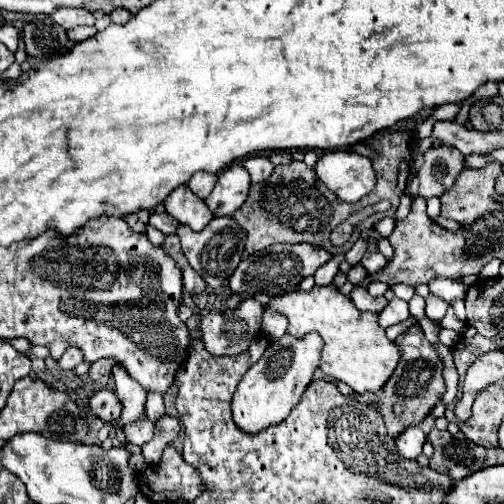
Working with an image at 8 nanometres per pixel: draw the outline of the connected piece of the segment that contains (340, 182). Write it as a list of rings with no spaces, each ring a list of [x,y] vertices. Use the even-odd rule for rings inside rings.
[[[328,151],[318,159],[314,171],[318,179],[346,203],[356,203],[376,185],[370,159],[358,153]]]

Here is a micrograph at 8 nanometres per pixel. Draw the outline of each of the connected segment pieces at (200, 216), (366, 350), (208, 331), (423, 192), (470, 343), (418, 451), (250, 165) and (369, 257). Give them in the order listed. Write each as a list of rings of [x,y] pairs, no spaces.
[[[180,185],[176,187],[164,201],[164,207],[166,211],[176,217],[182,225],[188,225],[192,227],[194,231],[202,231],[210,219],[214,217],[210,213],[210,209],[206,207],[206,203],[196,197],[186,185]]]
[[[314,285],[314,289],[308,293],[286,293],[274,299],[270,303],[270,309],[276,309],[288,317],[290,335],[306,335],[310,331],[318,331],[326,343],[320,357],[320,369],[324,369],[324,373],[332,379],[350,385],[358,393],[380,391],[398,365],[402,349],[386,337],[384,329],[378,325],[378,315],[358,311],[354,303],[334,285]]]
[[[248,297],[238,309],[228,313],[214,311],[200,319],[200,339],[208,353],[220,355],[240,355],[250,345],[252,337],[260,329],[264,307]]]
[[[440,143],[438,147],[430,147],[424,153],[424,165],[418,171],[420,189],[416,195],[424,199],[440,197],[454,185],[454,179],[460,175],[462,167],[464,155],[454,145]]]
[[[476,334],[472,338],[468,337],[468,339],[462,337],[462,339],[452,347],[452,349],[454,349],[454,365],[456,365],[458,373],[464,375],[466,369],[470,367],[470,363],[472,363],[476,357],[480,357],[480,355],[484,355],[484,353],[488,353],[488,351],[496,348],[496,343],[492,343],[492,341],[480,334]]]
[[[408,427],[402,435],[396,439],[398,453],[406,459],[418,459],[422,455],[422,445],[426,443],[426,435],[420,427]]]
[[[256,155],[256,157],[248,157],[244,161],[244,167],[248,169],[250,177],[254,183],[262,183],[262,181],[268,181],[268,177],[272,175],[274,171],[274,165],[272,161],[266,157],[266,155]]]
[[[368,251],[368,253],[362,257],[360,263],[366,267],[368,273],[378,273],[388,261],[386,261],[386,257],[384,257],[380,251]]]

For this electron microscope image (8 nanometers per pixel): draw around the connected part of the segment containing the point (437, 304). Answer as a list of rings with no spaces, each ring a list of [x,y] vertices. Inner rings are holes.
[[[432,297],[432,299],[426,301],[426,315],[432,321],[442,321],[442,317],[446,315],[446,309],[448,309],[448,303],[442,301],[442,299]]]

